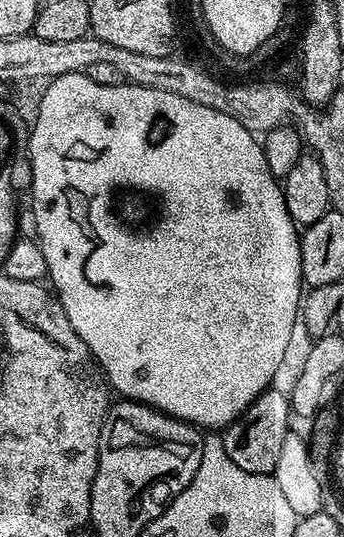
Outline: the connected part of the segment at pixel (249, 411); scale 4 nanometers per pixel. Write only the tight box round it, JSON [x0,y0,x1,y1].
[220,387,291,474]

